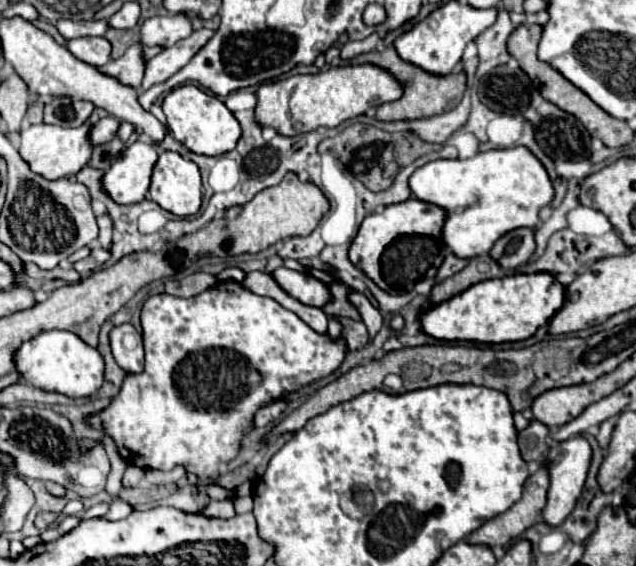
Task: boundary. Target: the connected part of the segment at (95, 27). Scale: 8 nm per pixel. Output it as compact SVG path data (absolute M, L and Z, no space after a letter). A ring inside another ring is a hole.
M62 19L62 23L56 23L58 31L62 33L62 37L76 39L76 37L86 37L86 35L104 35L110 25L108 19L102 21L72 21L72 19Z

